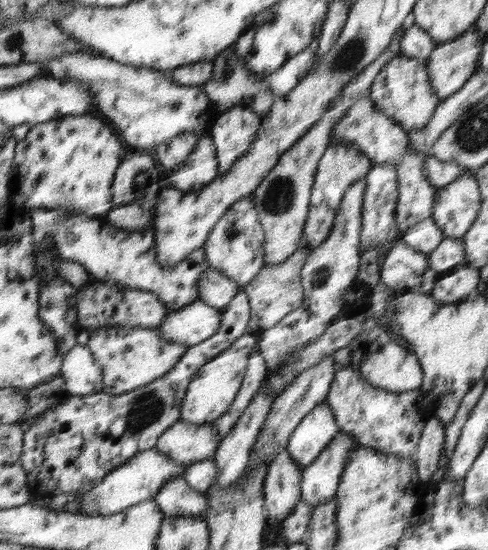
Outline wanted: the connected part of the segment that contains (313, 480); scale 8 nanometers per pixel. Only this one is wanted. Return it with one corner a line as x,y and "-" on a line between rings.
339,431
316,460
303,469
303,501
319,506
336,497
353,447
357,444
347,433

